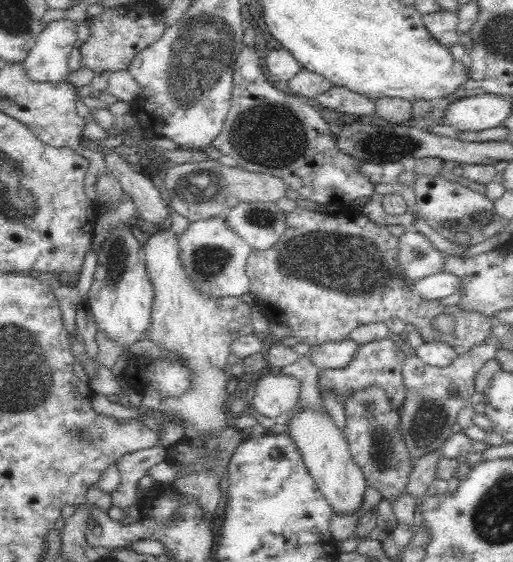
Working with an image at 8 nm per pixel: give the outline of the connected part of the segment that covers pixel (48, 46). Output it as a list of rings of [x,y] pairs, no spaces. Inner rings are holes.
[[[69,18],[45,24],[36,44],[23,61],[29,78],[35,82],[63,83],[71,74],[69,53],[78,39],[78,25]]]

